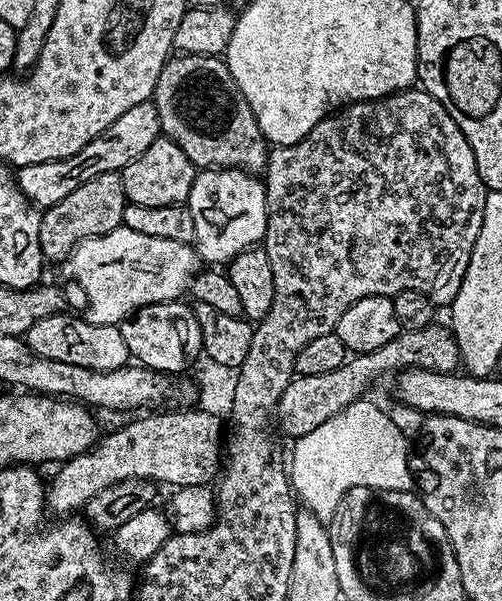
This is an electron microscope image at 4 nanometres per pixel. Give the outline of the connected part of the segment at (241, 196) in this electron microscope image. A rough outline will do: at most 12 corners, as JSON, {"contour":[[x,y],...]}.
{"contour":[[240,167],[196,174],[185,206],[204,264],[267,234],[267,188]]}

